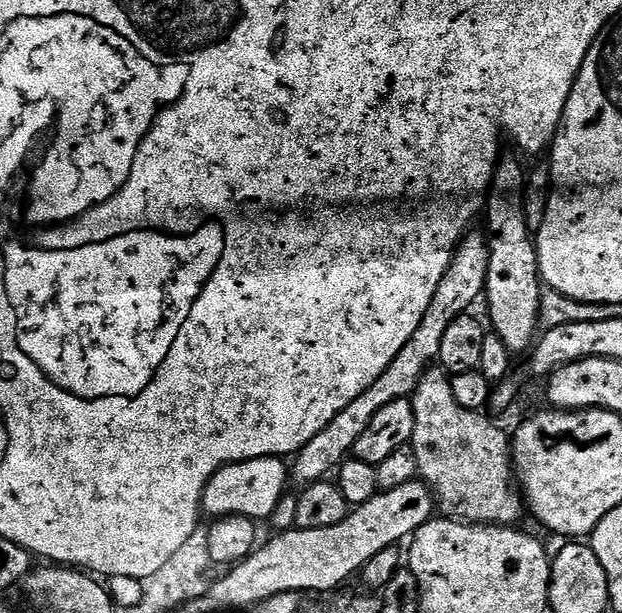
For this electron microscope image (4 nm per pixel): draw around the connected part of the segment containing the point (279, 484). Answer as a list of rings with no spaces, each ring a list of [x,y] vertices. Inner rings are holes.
[[[272,455],[242,463],[229,463],[211,477],[201,494],[201,510],[206,516],[242,515],[254,521],[269,519],[277,511],[285,495],[285,482],[291,479],[290,468],[284,458]]]

